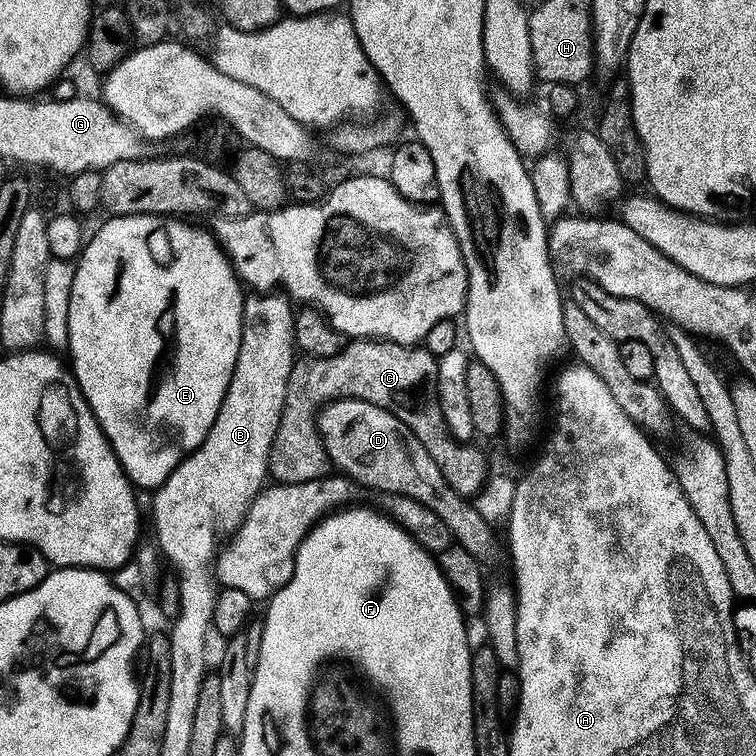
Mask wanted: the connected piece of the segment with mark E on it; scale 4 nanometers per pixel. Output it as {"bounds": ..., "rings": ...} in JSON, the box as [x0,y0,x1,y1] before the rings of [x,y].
{"bounds":[66,216,246,490],"rings":[[[112,216],[92,237],[90,235],[87,237],[74,264],[76,273],[73,278],[73,289],[70,290],[69,340],[66,349],[67,355],[72,355],[70,371],[75,376],[76,385],[80,387],[80,392],[86,398],[94,418],[104,431],[105,438],[111,442],[122,470],[140,490],[159,488],[186,459],[188,453],[193,452],[204,441],[210,426],[214,426],[214,418],[218,418],[222,398],[226,398],[226,390],[230,386],[230,378],[238,362],[246,292],[240,277],[232,269],[232,263],[224,255],[223,248],[216,243],[216,237],[211,231],[204,229],[203,232],[192,224],[195,223],[163,216]]]}

